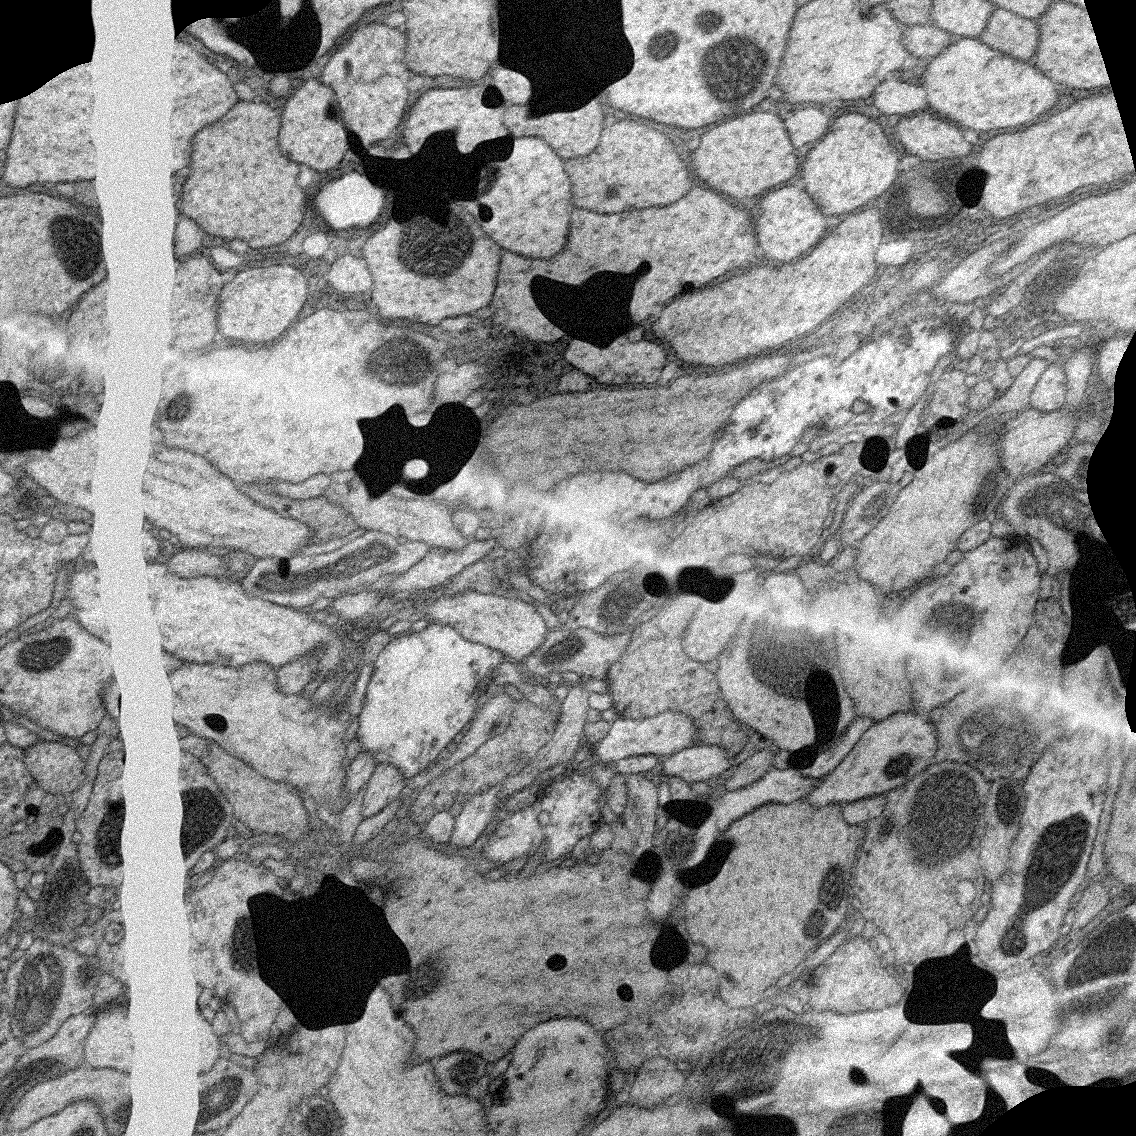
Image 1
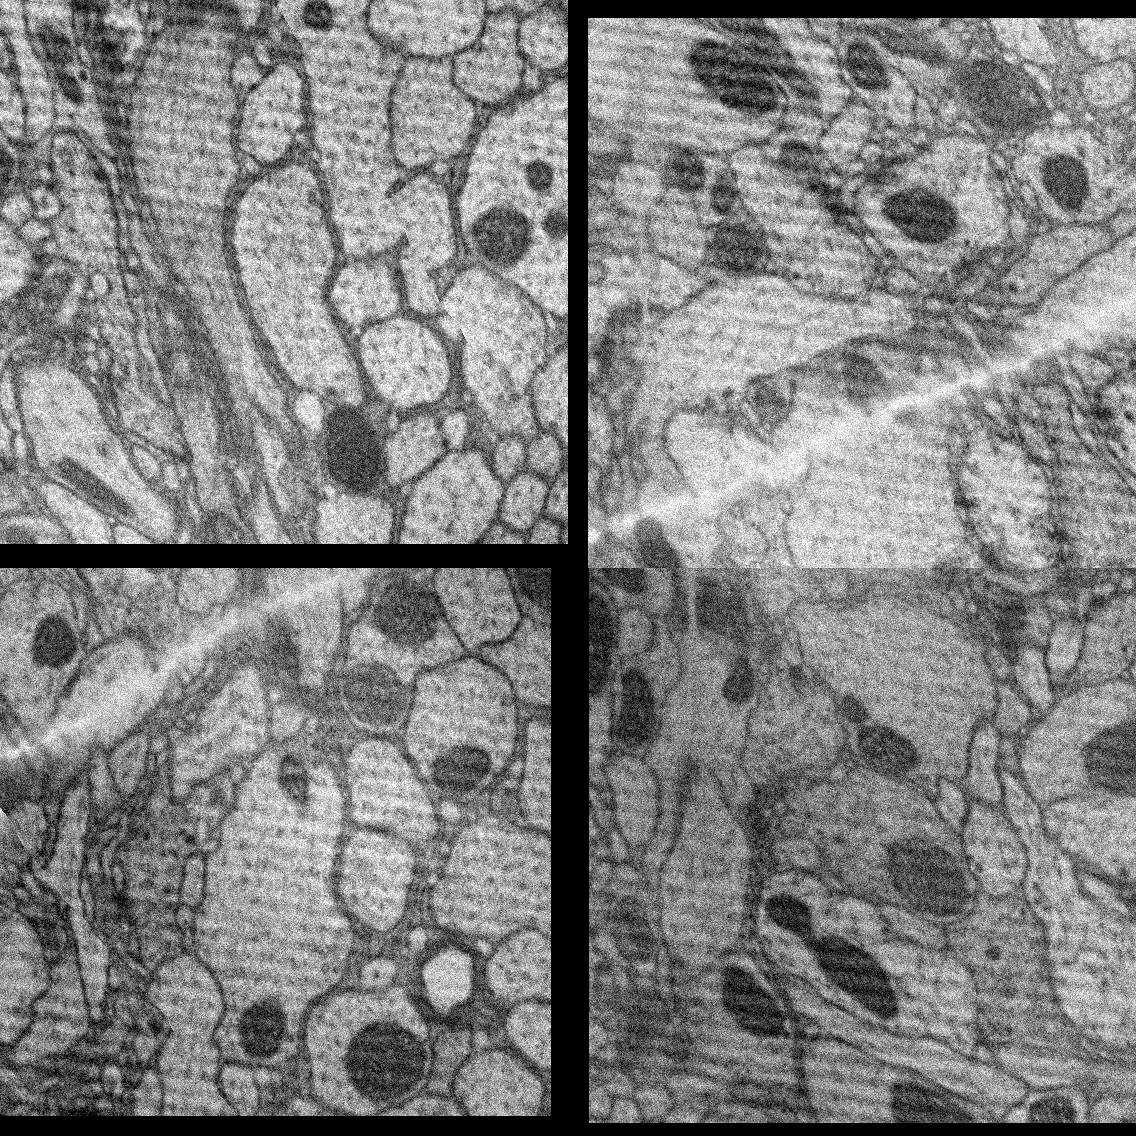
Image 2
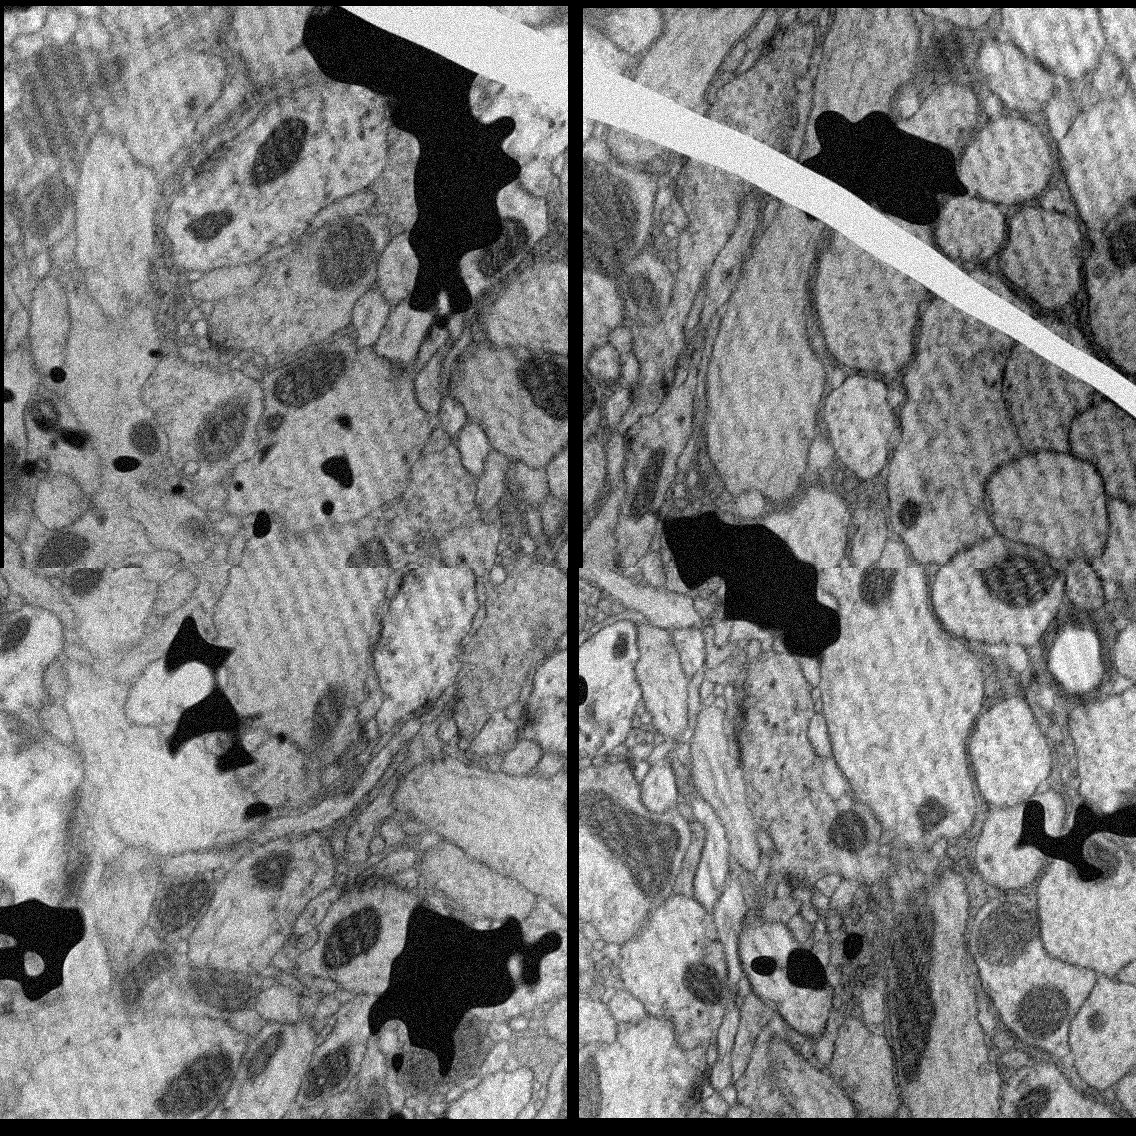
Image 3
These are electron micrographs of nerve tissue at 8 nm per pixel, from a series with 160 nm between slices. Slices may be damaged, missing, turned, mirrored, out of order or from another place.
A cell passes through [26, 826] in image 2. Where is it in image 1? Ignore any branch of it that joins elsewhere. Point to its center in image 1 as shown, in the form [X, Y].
[291, 678]

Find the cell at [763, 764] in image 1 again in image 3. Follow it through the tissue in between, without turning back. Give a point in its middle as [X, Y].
[427, 389]

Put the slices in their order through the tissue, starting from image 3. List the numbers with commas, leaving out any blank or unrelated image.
3, 2, 1

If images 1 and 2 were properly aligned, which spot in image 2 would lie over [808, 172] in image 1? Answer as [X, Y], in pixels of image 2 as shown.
[406, 336]

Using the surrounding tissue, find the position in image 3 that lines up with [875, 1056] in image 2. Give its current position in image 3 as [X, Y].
[283, 82]

